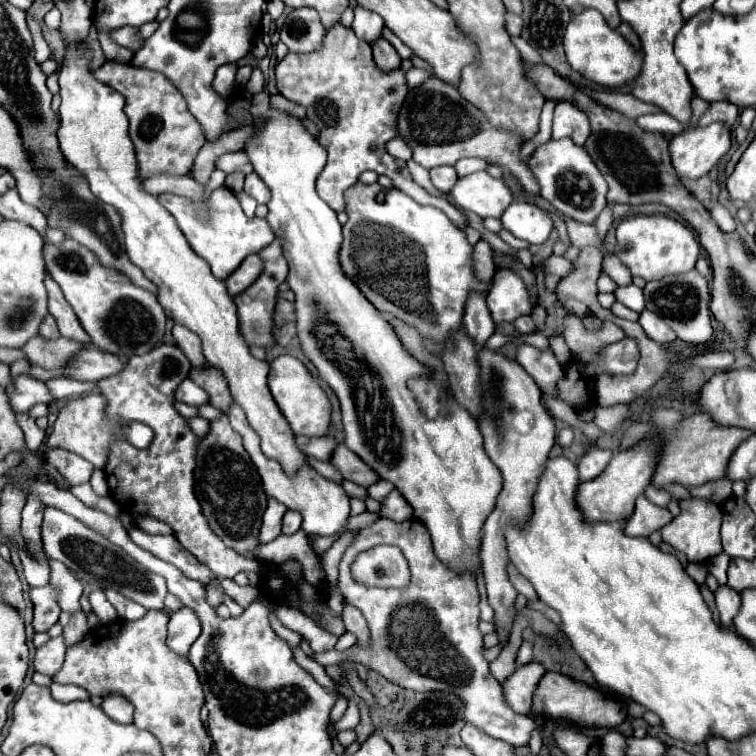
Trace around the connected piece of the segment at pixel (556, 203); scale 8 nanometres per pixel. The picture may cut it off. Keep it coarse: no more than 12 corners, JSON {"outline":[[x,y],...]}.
{"outline":[[572,139],[540,145],[528,167],[542,197],[594,225],[602,173]]}

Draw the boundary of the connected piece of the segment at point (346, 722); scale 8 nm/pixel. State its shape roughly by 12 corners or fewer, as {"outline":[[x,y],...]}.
{"outline":[[350,699],[342,719],[335,723],[336,734],[354,729],[360,715],[357,703]]}

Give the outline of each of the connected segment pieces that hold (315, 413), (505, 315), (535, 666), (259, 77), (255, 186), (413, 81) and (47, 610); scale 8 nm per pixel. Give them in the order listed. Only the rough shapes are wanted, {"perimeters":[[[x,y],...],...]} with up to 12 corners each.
{"perimeters":[[[270,361],[268,385],[296,435],[328,435],[332,405],[306,365]],[[496,273],[486,295],[494,325],[532,313],[518,275]],[[528,663],[502,683],[506,703],[530,715],[532,695],[544,677],[542,663]],[[254,67],[246,89],[260,93],[264,89],[264,75]],[[256,173],[246,175],[244,189],[258,203],[270,201],[270,189]],[[412,67],[406,71],[408,87],[418,87],[432,75],[424,69]],[[52,585],[30,589],[34,629],[48,631],[60,615]]]}

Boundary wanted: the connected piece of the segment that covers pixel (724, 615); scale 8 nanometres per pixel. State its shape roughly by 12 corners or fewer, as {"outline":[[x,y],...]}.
{"outline":[[722,585],[716,591],[716,607],[724,627],[732,629],[742,599]]}

